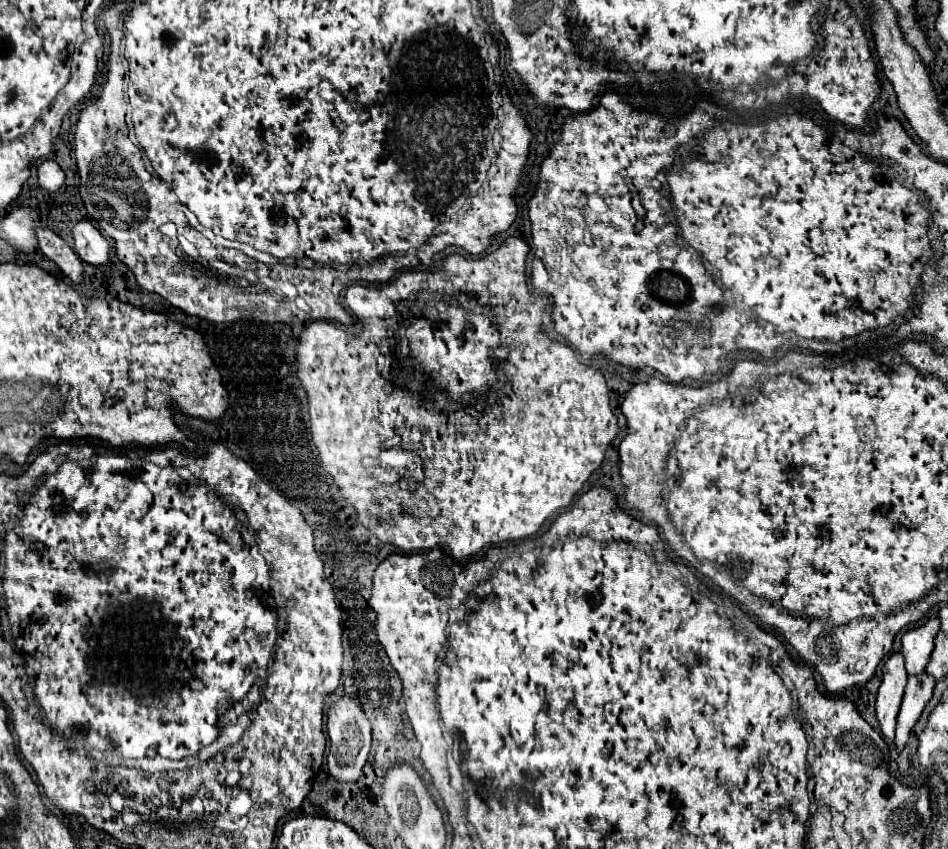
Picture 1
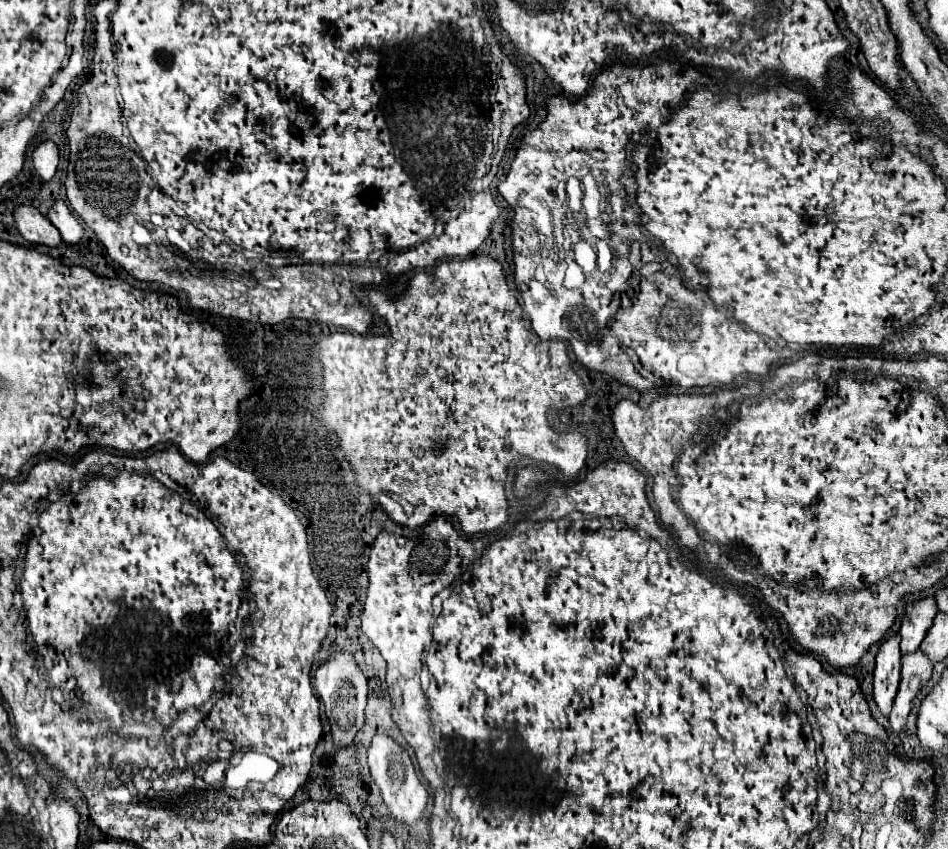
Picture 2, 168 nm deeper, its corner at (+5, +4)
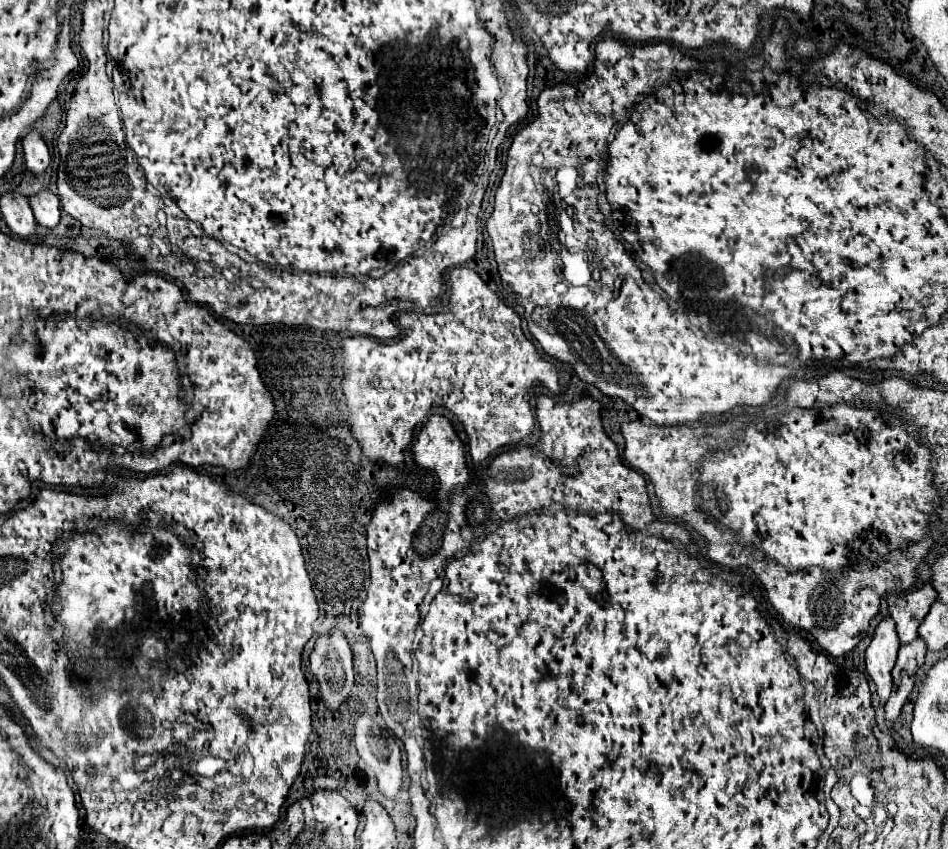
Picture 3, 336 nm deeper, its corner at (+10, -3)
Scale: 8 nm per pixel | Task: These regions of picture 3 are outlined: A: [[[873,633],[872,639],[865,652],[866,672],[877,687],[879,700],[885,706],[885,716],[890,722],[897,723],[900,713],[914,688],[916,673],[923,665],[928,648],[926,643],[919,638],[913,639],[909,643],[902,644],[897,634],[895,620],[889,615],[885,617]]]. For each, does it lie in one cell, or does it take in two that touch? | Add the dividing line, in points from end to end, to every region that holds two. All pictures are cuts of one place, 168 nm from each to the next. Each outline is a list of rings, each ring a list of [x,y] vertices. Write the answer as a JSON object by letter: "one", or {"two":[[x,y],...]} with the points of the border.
{"A":{"two":[[901,643],[891,670],[890,694],[884,704]]}}

